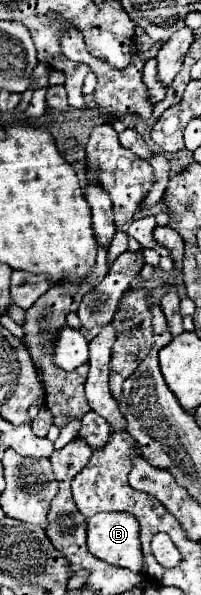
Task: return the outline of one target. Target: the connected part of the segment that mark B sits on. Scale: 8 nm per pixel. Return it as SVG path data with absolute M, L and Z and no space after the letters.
M103 512L87 520L87 546L93 556L109 564L139 572L143 568L143 552L139 542L139 522L127 512Z

